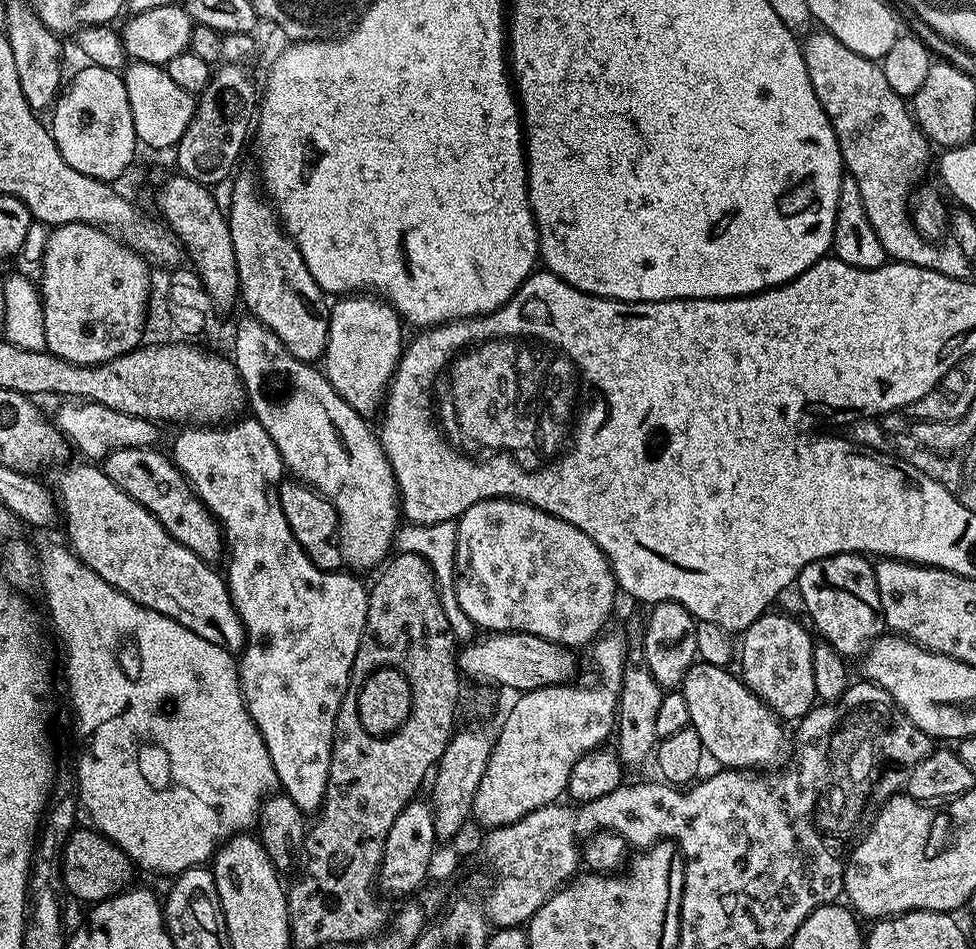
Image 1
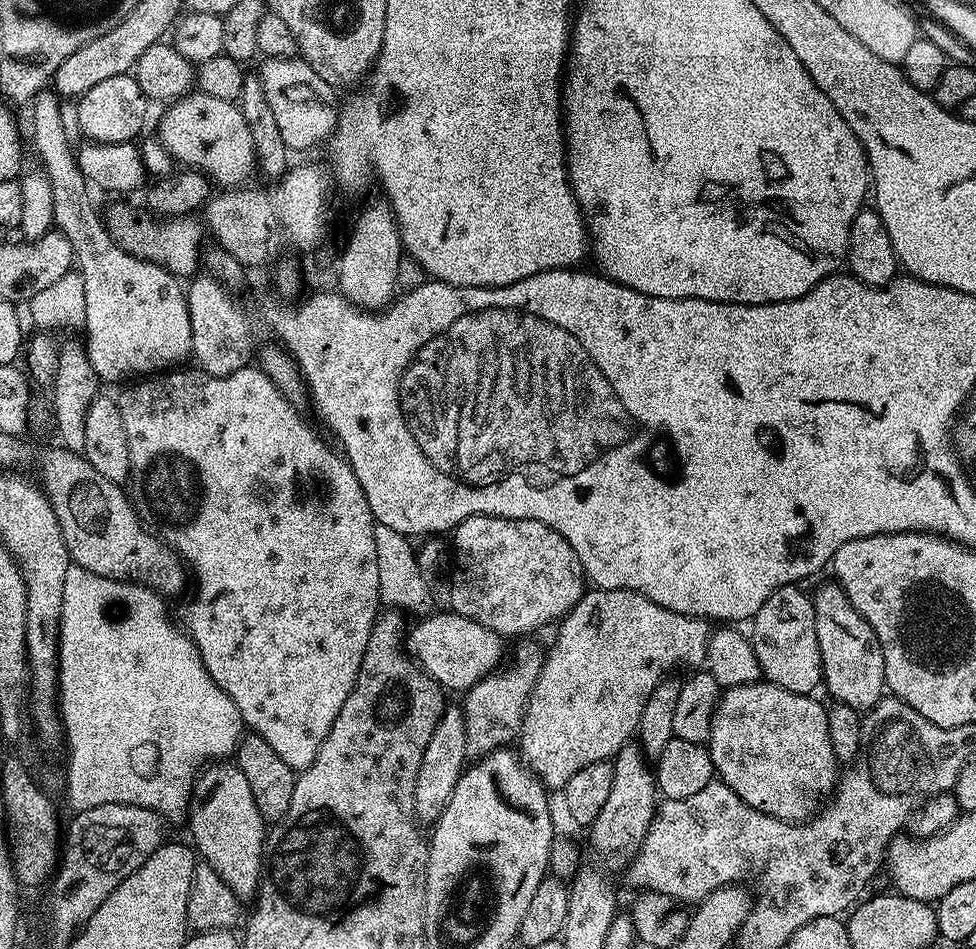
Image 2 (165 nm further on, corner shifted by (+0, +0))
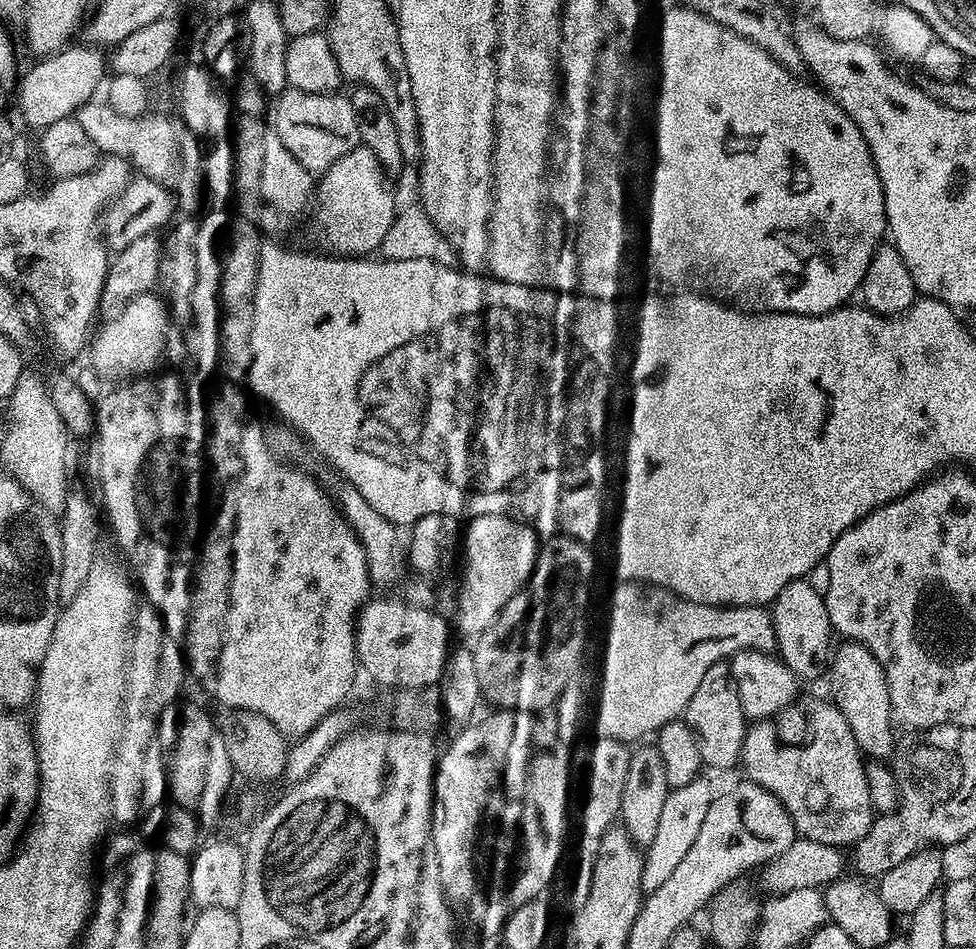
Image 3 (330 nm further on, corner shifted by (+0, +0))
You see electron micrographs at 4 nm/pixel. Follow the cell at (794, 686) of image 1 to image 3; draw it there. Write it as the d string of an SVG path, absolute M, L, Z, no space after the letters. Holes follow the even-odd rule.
M807 578L792 580L784 587L770 605L774 626L778 659L801 681L812 680L830 664L830 649L834 633L826 610L824 597L810 586Z

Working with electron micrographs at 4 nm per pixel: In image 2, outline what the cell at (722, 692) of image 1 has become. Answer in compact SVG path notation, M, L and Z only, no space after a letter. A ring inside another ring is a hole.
M757 682L754 684L743 684L737 688L729 688L721 695L716 709L712 715L710 722L710 734L706 741L706 747L710 758L712 759L712 767L715 775L719 777L723 783L732 788L740 795L741 800L750 808L757 808L759 812L764 812L768 816L773 816L779 820L787 820L789 822L803 822L815 815L818 809L825 803L826 798L833 795L834 789L838 783L838 761L836 755L832 753L830 746L830 738L828 737L828 713L825 705L820 705L818 701L812 700L811 695L797 696L795 692L788 692L785 688L779 688L776 684L767 682Z

